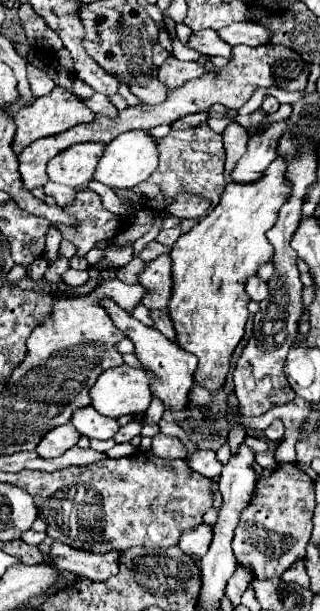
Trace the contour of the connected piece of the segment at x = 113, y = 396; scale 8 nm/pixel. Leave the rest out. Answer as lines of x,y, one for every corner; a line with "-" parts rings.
127,364
105,370
93,384
91,406
111,418
123,414
143,414
151,402
151,374

